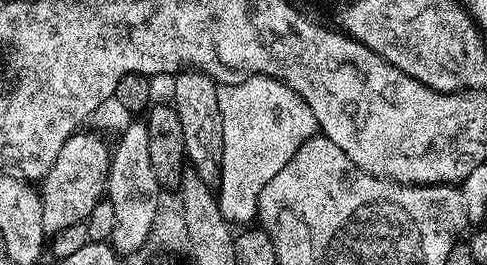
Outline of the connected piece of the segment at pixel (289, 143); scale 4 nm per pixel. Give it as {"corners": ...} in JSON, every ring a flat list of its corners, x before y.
{"corners":[[232,83,218,88,219,111,223,115,223,163,221,179,215,196,217,205,226,221,252,222,257,216,257,200,263,187,275,175,279,175,277,165,285,165,317,132,317,120,312,111,303,117,289,116,289,123,281,121,281,99,269,99,266,93,257,97,254,89,245,85,245,93,237,97,241,89]]}

